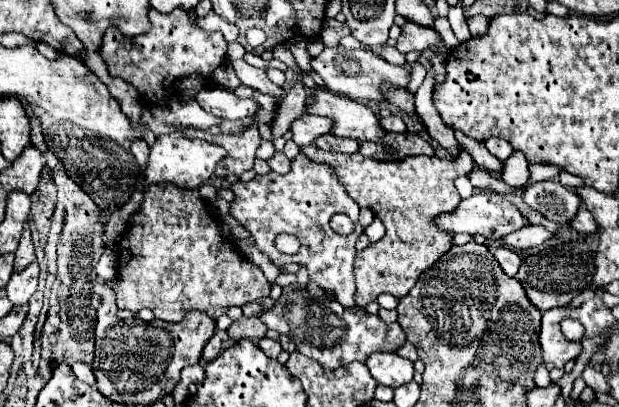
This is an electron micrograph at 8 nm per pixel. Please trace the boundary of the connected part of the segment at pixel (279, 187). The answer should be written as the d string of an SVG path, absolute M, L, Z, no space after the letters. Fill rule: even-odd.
M304 154L292 160L292 170L284 176L270 172L266 176L254 176L250 182L236 182L232 186L236 200L230 204L230 214L252 234L254 244L272 258L280 268L286 262L304 262L308 266L310 280L320 288L332 290L342 302L342 306L354 306L354 256L356 238L362 234L358 224L358 204L346 194L346 188L334 178L334 170L326 164L316 164ZM334 214L346 214L354 222L354 232L348 236L338 236L330 228L330 218ZM278 234L294 234L300 240L300 250L294 256L276 250L274 240Z

